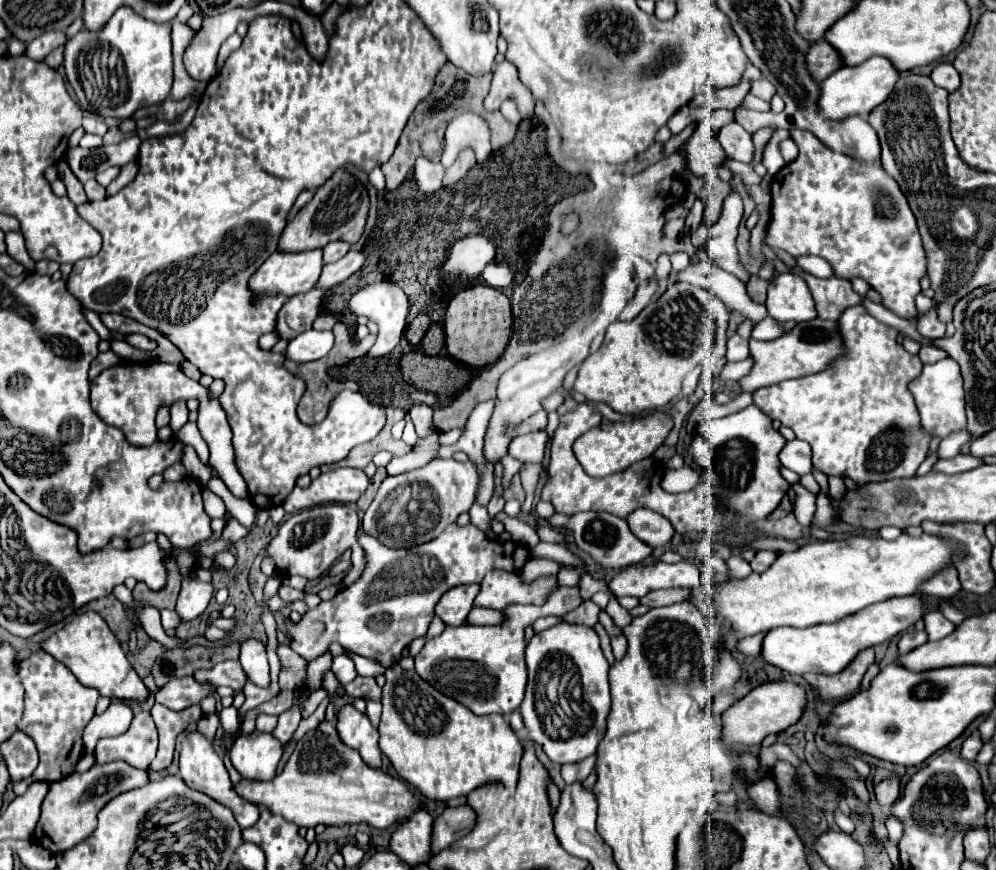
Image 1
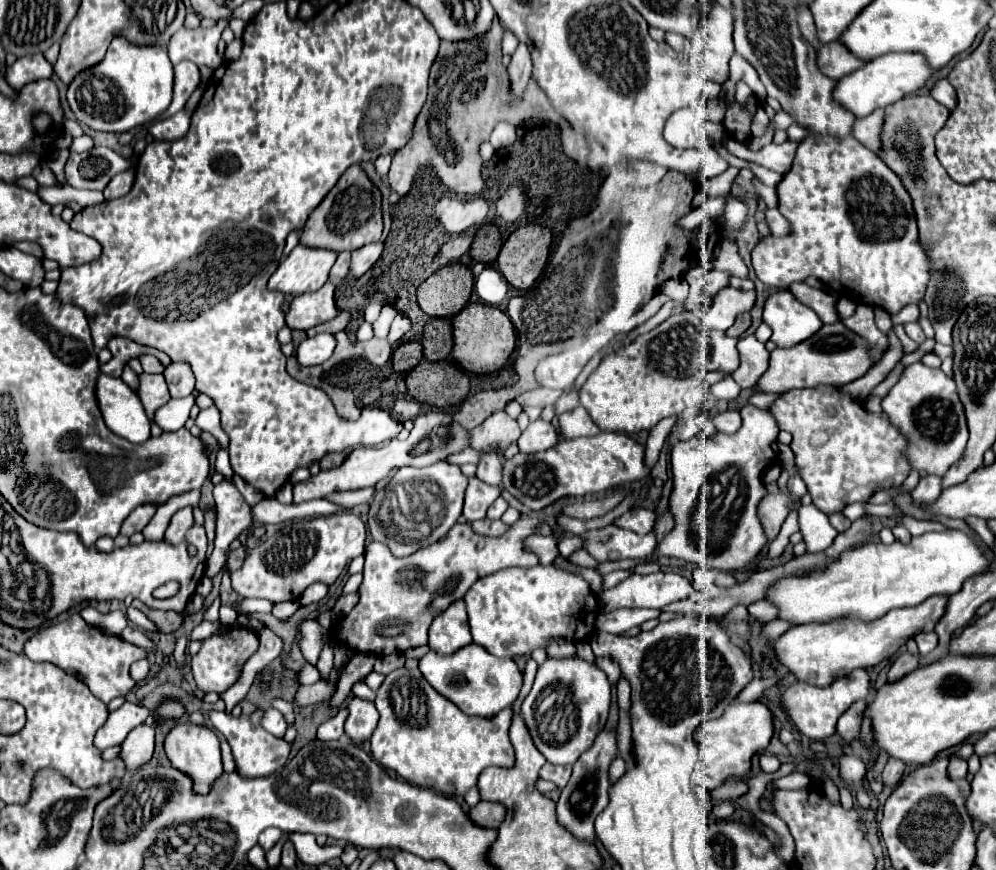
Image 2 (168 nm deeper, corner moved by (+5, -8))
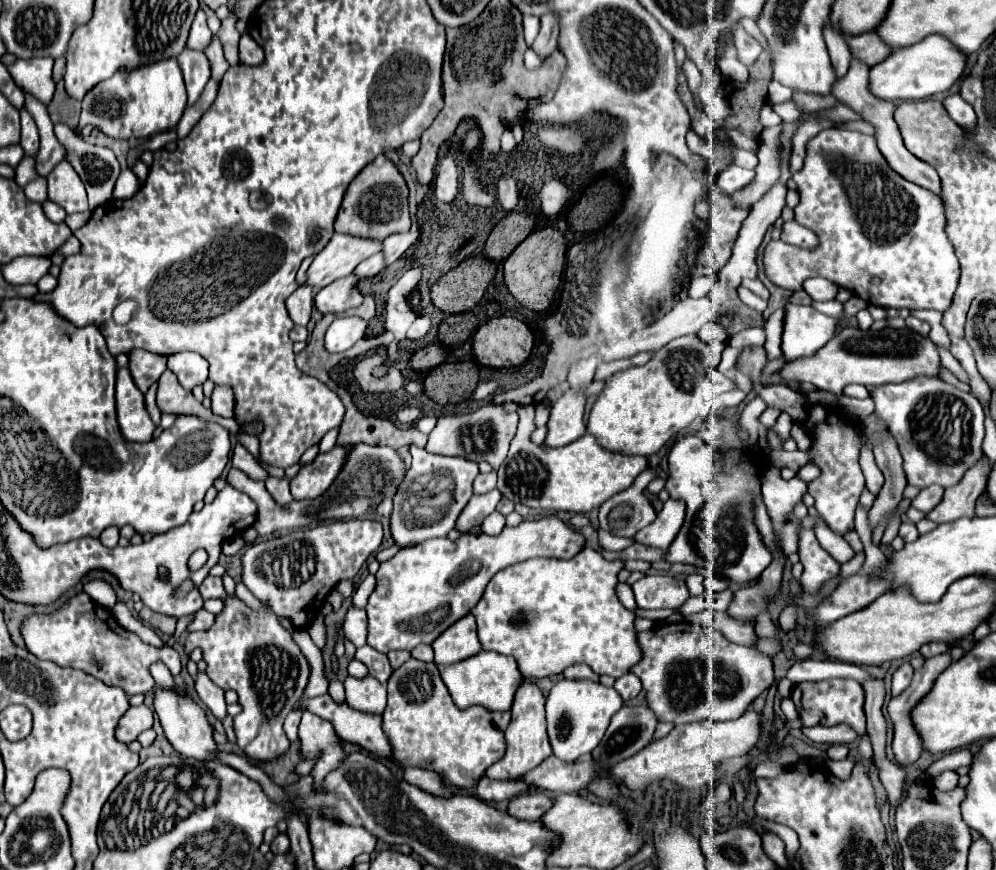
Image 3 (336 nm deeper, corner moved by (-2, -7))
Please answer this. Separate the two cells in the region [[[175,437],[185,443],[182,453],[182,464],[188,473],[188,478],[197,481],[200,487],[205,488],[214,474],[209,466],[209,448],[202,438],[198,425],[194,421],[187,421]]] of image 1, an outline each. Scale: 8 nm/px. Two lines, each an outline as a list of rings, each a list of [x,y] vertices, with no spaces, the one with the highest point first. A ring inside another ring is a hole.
[[[187,421],[180,431],[177,431],[175,437],[185,445],[193,447],[201,462],[209,464],[209,448],[207,442],[202,438],[196,422]]]
[[[190,445],[184,446],[184,453],[182,453],[182,455],[182,464],[186,468],[188,478],[197,481],[200,487],[205,488],[209,480],[214,478],[214,471],[211,466],[201,462],[196,450],[190,447]]]

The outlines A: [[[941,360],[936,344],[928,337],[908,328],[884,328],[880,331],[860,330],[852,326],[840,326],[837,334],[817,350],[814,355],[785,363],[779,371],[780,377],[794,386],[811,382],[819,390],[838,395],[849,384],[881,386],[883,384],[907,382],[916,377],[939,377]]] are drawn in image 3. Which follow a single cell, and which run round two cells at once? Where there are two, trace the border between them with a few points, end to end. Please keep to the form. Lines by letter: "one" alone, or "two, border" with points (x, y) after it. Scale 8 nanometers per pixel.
A: one

